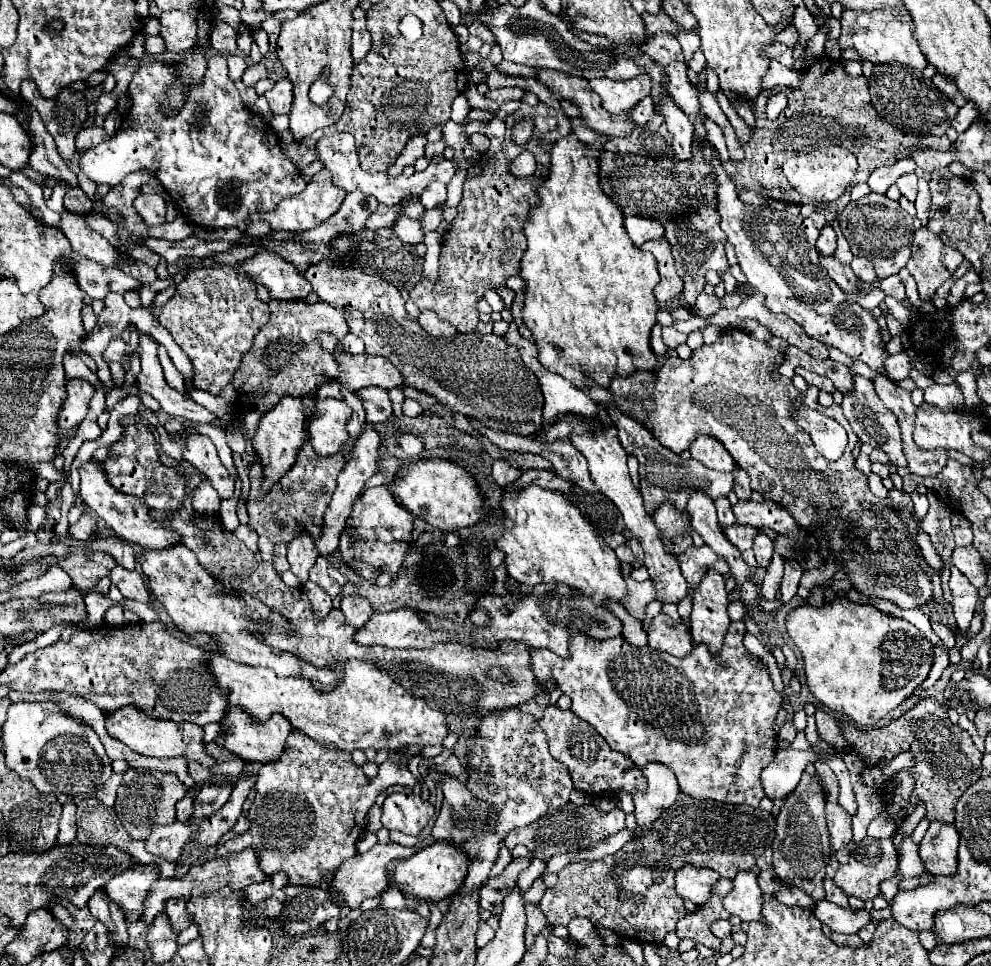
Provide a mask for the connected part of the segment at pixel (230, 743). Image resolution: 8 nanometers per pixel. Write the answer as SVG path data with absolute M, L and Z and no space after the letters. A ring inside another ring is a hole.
M231 708L227 712L227 716L223 716L219 720L221 724L221 734L215 738L215 742L223 748L227 748L229 752L237 754L239 758L247 760L247 762L261 762L267 764L271 760L277 760L283 754L285 748L285 738L291 732L291 724L287 724L287 718L283 714L273 714L267 722L253 722L251 714L247 714L243 708Z

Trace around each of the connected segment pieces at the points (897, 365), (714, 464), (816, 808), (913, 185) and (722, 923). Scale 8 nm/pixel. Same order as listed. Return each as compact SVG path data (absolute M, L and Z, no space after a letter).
M903 352L903 354L893 354L887 358L885 362L885 370L887 370L887 376L891 380L903 380L903 378L909 378L909 372L913 368L913 362L911 358Z
M701 436L699 440L695 440L695 444L689 448L691 458L699 460L701 464L705 464L711 470L719 470L719 472L733 472L735 462L731 460L729 452L717 444L717 440L709 440L707 436Z
M803 774L795 792L785 800L777 816L777 834L773 840L773 868L781 882L797 886L813 900L823 900L823 878L831 858L831 842L825 826L825 794L817 778Z
M905 174L901 176L895 186L899 188L899 192L909 200L909 202L915 202L915 196L917 196L917 176L915 174Z
M719 920L719 922L713 922L711 924L711 932L717 936L717 938L727 938L727 936L731 936L731 924L729 924L729 920Z

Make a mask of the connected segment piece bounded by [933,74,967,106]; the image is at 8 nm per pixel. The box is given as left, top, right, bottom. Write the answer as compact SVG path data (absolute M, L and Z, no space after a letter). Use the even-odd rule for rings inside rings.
M935 76L933 78L933 84L935 86L939 86L939 90L943 90L943 94L947 94L957 106L965 106L965 102L967 102L967 98L959 92L959 88L955 86L955 82L951 80L951 78L947 78L947 76Z

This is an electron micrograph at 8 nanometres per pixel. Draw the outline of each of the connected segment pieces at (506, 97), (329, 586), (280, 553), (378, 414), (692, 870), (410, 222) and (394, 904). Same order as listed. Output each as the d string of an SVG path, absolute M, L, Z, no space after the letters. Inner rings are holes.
M501 88L501 90L489 90L485 96L501 106L503 102L519 100L523 96L523 90L519 90L519 88Z
M319 558L319 560L313 564L311 572L309 572L309 580L313 580L313 582L315 582L319 588L323 588L331 598L335 598L335 596L339 594L339 584L329 576L327 568L329 568L327 558Z
M277 544L275 546L275 556L273 556L273 566L275 566L275 572L281 576L285 570L289 570L289 564L287 564L287 558L285 558L285 550L287 550L287 544Z
M371 386L371 388L361 388L355 394L365 408L367 424L385 422L393 414L393 406L391 406L391 400L387 396L387 390Z
M689 864L675 874L675 890L679 892L679 896L689 898L695 904L705 904L717 880L719 880L719 872Z
M399 216L399 220L395 220L395 224L391 228L393 228L395 236L405 244L419 244L423 240L421 224L417 220L413 220L413 218Z
M389 888L389 890L381 892L381 906L383 908L399 908L399 910L407 908L405 898L397 888Z

